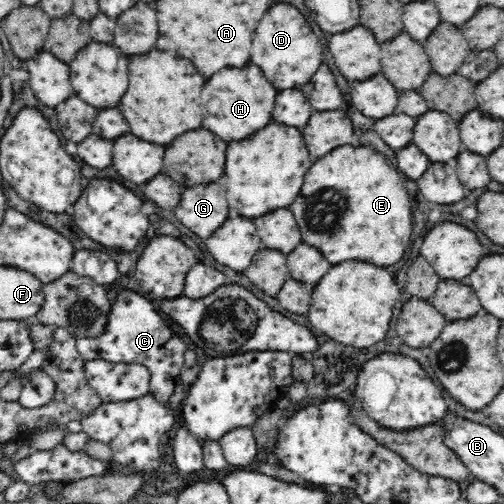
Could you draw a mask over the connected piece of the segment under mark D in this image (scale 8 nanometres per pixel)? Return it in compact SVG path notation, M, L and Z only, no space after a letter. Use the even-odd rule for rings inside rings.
M290 4L272 6L256 26L254 50L250 60L256 66L260 66L266 78L280 90L296 88L300 84L310 82L314 72L322 64L322 58L324 58L324 50L320 46L320 40L312 32L310 24L304 20L304 16Z

